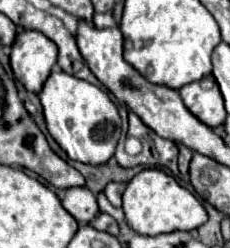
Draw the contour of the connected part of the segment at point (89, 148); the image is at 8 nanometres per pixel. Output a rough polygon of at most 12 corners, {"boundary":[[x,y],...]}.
{"boundary":[[53,67],[47,131],[87,165],[113,157],[121,117],[103,89]]}

